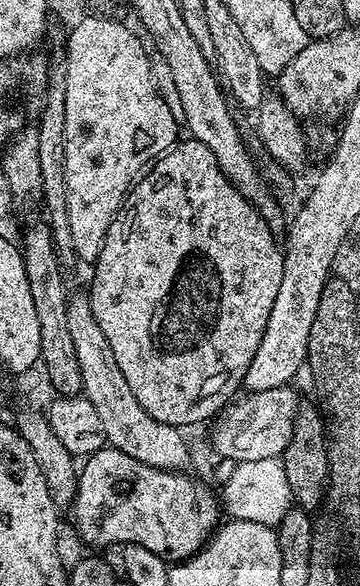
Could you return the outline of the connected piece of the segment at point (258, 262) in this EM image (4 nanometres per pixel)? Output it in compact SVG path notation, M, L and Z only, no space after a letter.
M190 136L176 141L175 145L127 191L123 207L109 224L109 232L105 232L105 244L101 244L101 252L93 264L92 270L95 271L91 274L89 297L93 316L97 316L97 324L101 324L101 332L105 332L109 348L113 348L113 357L117 359L121 373L125 375L125 381L133 391L133 396L137 396L141 408L145 408L145 412L149 412L153 420L161 420L161 424L180 428L195 426L206 418L214 419L236 397L235 389L243 386L243 377L245 372L249 372L249 363L257 353L257 348L261 348L261 336L265 336L265 324L269 324L273 300L277 300L277 291L281 289L283 250L280 243L279 246L275 243L274 237L276 238L276 235L267 225L267 221L223 175L217 164L217 156L213 156L213 152L205 148L205 144Z

